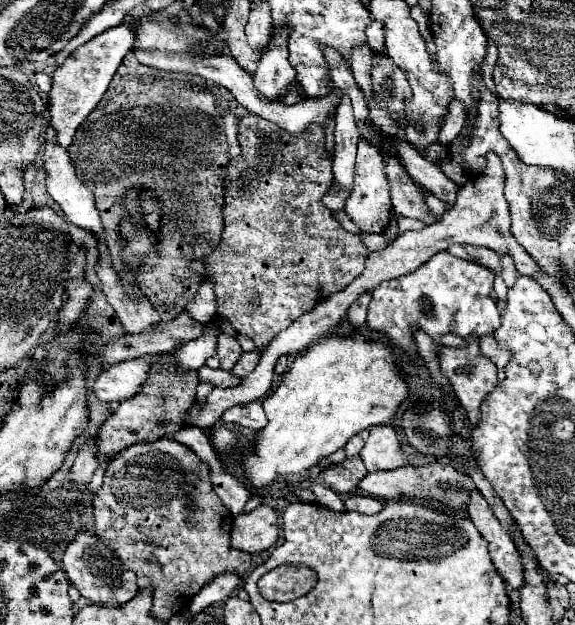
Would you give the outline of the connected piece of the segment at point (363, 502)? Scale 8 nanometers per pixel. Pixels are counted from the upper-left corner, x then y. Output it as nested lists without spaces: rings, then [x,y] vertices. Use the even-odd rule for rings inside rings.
[[[352,495],[352,497],[348,497],[346,501],[344,501],[344,507],[346,507],[346,511],[356,511],[356,513],[376,513],[376,511],[380,511],[384,505],[382,505],[382,501],[376,501],[376,499],[372,499],[372,497],[358,497],[358,495]]]

